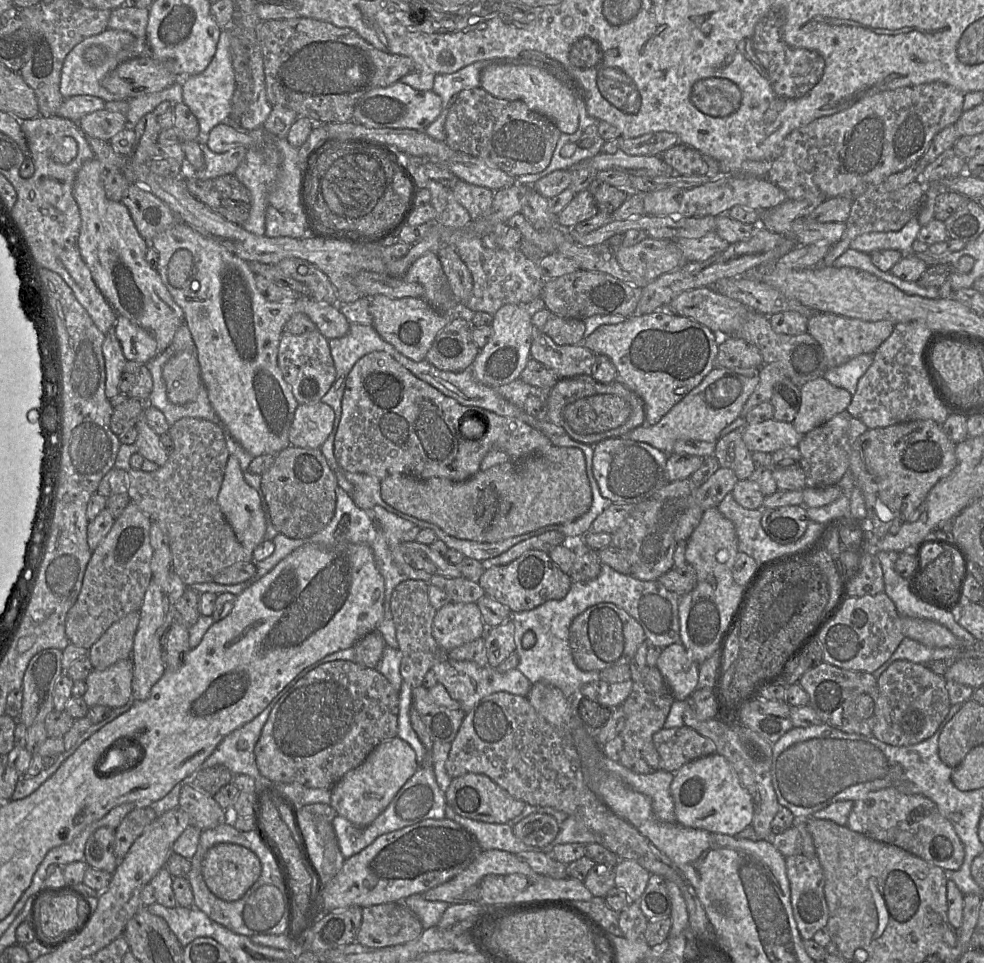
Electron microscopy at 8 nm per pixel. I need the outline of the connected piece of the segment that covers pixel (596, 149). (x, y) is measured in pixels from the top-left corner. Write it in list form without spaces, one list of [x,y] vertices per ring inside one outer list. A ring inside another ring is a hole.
[[[580,91],[575,92],[579,112],[579,126],[574,134],[561,133],[549,166],[541,173],[516,178],[518,184],[533,186],[538,180],[557,170],[570,170],[581,162],[601,153],[605,140],[598,134],[599,120],[591,117]]]

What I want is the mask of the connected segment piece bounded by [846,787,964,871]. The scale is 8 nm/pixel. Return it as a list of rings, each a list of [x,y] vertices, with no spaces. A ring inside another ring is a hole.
[[[895,788],[869,792],[854,801],[847,825],[873,840],[895,845],[946,870],[958,870],[964,859],[964,847],[953,825],[943,817],[936,804],[922,795],[909,795]]]

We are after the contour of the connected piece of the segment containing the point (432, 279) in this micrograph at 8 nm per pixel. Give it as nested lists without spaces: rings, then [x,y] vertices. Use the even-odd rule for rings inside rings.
[[[427,252],[417,259],[402,277],[405,282],[419,283],[424,287],[423,299],[430,305],[441,287],[448,287],[439,258],[435,252]]]

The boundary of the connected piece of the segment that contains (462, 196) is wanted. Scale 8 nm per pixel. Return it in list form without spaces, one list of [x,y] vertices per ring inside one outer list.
[[[459,180],[451,189],[455,199],[467,210],[472,220],[485,216],[493,202],[494,191]]]

